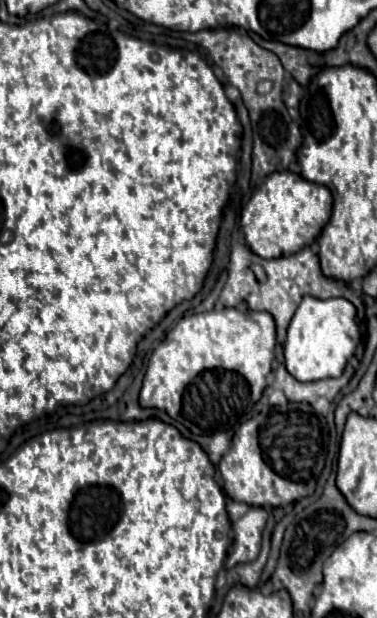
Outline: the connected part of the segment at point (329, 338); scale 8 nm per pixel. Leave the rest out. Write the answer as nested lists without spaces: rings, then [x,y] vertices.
[[[305,297],[297,307],[285,341],[285,367],[297,381],[319,381],[341,377],[349,357],[359,345],[359,323],[355,307],[347,299],[315,299]]]

